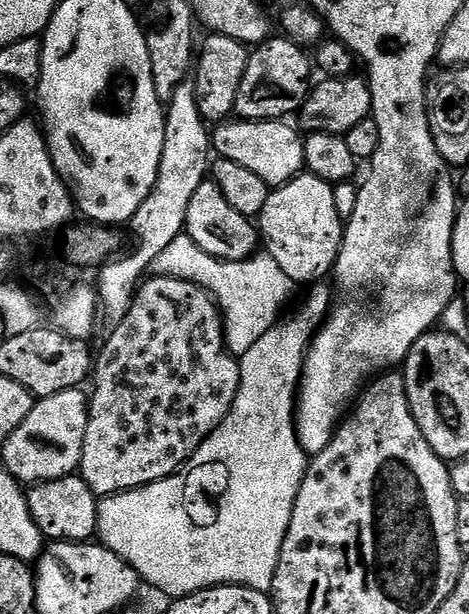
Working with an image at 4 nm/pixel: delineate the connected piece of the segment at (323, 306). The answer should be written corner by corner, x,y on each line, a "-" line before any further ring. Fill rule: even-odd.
314,292
307,294
306,304
306,312
279,319
240,358
240,386
229,414
173,476
98,501
97,539
124,558
145,583
147,580
169,598
191,596
205,588
219,588
221,584
241,584
243,588
264,593
274,587
284,534
308,463
306,451
298,441
296,423
302,366
315,332
332,308
331,301
318,300

